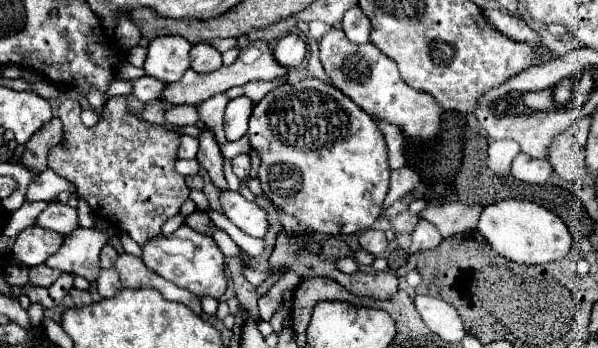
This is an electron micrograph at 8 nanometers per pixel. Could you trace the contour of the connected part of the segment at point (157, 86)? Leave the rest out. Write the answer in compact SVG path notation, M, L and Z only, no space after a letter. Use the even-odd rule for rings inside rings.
M145 75L145 77L133 81L133 93L131 93L131 97L137 97L137 99L141 99L145 103L153 103L153 101L161 99L163 87L165 87L165 83L157 81L155 77Z

